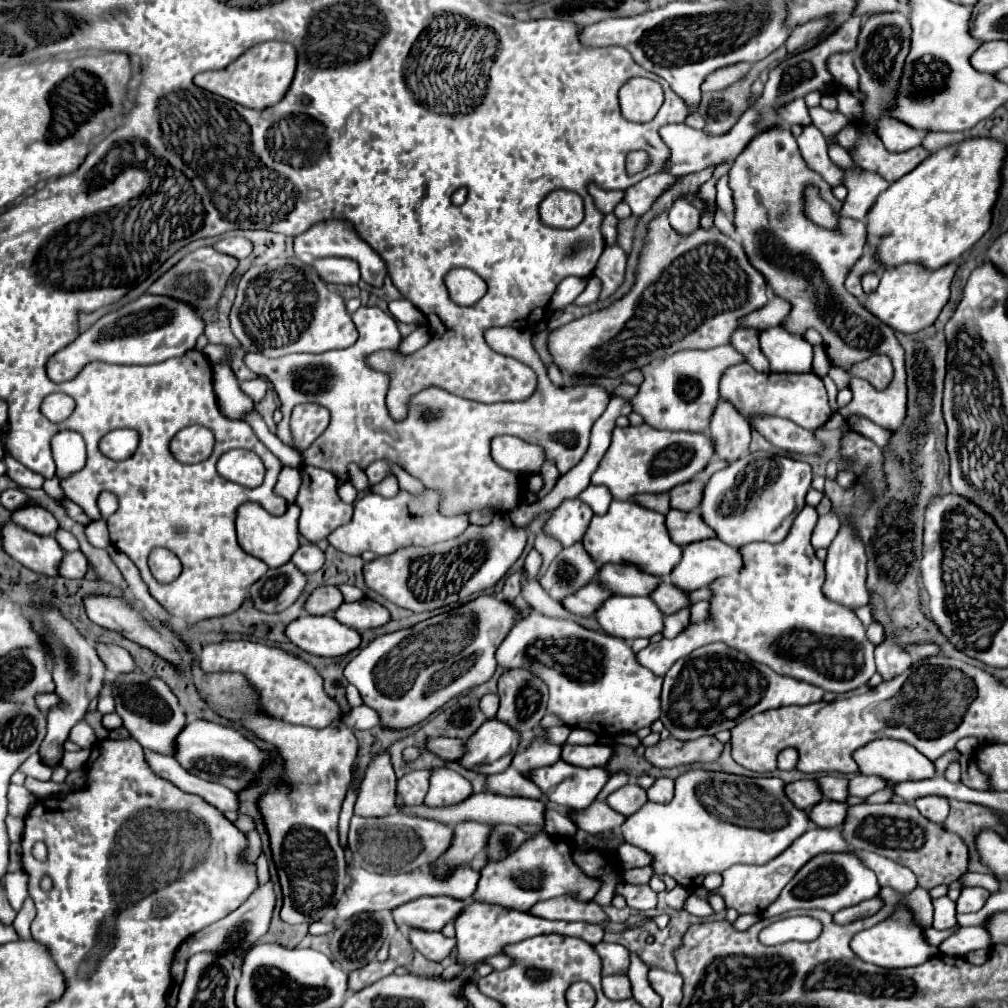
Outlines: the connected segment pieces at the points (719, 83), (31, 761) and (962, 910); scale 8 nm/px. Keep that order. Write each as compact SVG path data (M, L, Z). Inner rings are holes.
M732 64L732 66L724 66L724 68L718 68L716 72L708 74L704 84L702 84L702 92L714 92L714 90L722 90L726 86L730 86L732 82L740 80L746 72L750 70L750 64Z
M30 756L20 768L20 772L24 772L26 776L34 776L38 780L50 780L50 774L52 774L52 768L48 768L46 764L42 764L40 756Z
M964 888L960 898L956 900L956 910L958 914L968 914L968 912L978 912L984 902L988 900L990 892L984 888Z

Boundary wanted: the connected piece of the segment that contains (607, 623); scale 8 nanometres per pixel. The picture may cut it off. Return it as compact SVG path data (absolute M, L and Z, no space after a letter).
M610 596L594 614L600 628L624 640L650 638L662 632L662 614L650 598Z

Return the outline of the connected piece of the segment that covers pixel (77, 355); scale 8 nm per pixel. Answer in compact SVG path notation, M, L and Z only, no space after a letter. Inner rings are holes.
M142 294L138 300L124 308L102 316L92 328L76 338L70 346L56 352L48 362L48 376L54 382L74 378L84 364L102 360L110 364L156 364L174 356L182 356L188 348L196 346L196 340L204 334L204 320L198 316L192 304L172 300L172 296Z

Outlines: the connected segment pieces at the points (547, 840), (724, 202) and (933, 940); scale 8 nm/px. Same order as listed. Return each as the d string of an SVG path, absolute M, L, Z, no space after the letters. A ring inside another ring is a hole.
M540 834L526 844L522 844L514 854L500 862L488 862L480 870L478 888L472 900L482 900L490 904L500 904L504 908L514 908L528 912L540 900L552 900L556 896L576 896L576 900L592 900L600 888L598 878L586 876L574 862L570 848L566 846L564 838Z
M724 176L716 183L716 203L719 207L724 209L725 213L732 213L734 209L734 202L732 191L729 187L728 176Z
M956 924L954 928L950 928L950 930L936 930L936 928L928 928L928 930L924 930L924 938L926 938L930 944L938 946L942 940L946 940L950 934L954 934L958 928L960 928L958 924Z

